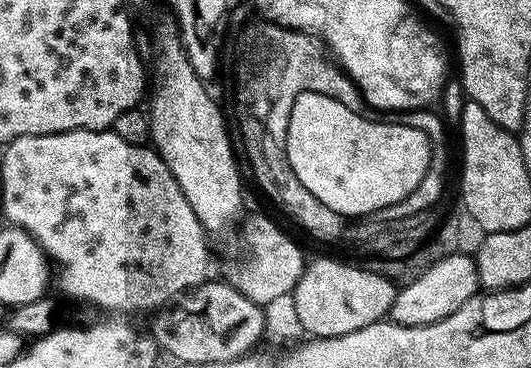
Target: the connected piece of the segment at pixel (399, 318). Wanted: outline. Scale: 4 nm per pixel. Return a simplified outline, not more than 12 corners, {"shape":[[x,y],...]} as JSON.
{"shape":[[459,250],[394,293],[395,324],[424,326],[479,295],[478,265]]}

